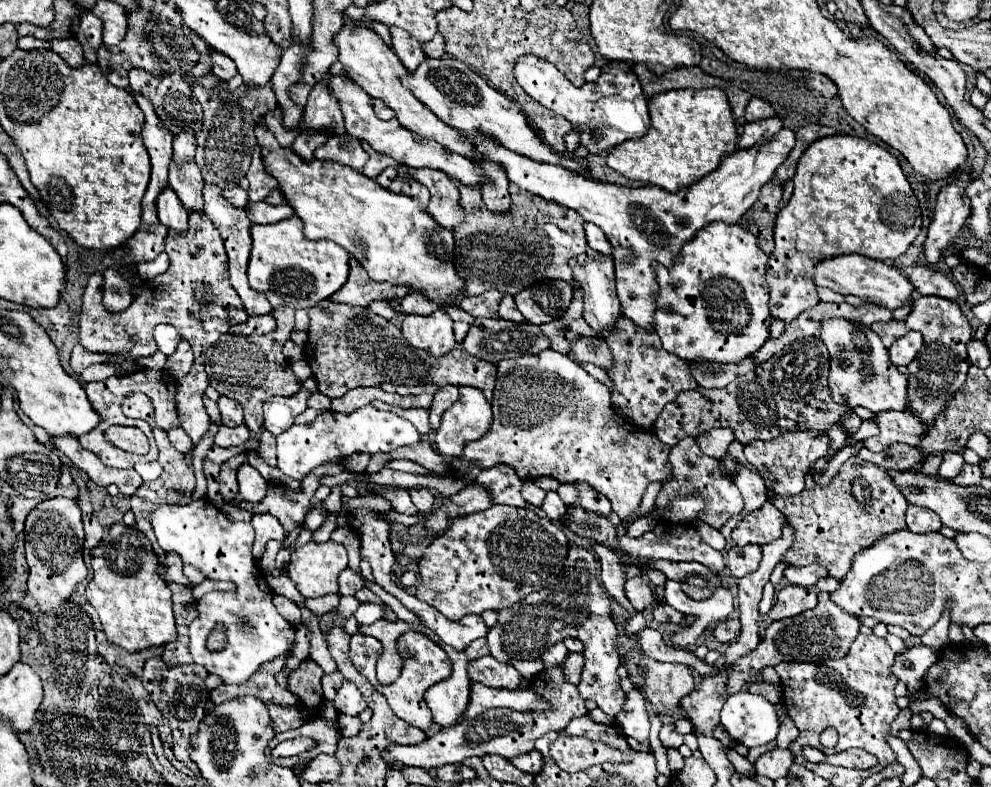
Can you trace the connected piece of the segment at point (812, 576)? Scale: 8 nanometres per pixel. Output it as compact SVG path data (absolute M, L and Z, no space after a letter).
M806 565L806 567L786 567L784 569L784 577L794 583L794 585L800 585L800 587L814 587L816 581L820 577L826 577L828 571L824 567L818 567L818 565Z

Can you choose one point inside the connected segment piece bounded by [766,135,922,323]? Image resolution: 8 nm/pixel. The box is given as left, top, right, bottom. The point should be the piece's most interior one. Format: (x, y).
(850, 196)

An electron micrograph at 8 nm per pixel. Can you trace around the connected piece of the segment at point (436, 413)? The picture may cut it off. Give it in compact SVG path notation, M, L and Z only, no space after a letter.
M440 387L434 393L434 403L432 403L432 409L430 409L430 427L432 427L432 431L436 431L440 427L440 419L444 415L444 411L452 403L456 403L458 397L460 397L458 387Z

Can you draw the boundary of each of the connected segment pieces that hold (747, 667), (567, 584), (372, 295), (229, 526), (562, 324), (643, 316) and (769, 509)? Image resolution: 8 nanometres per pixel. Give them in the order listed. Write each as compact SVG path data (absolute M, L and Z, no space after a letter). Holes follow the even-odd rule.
M818 593L818 605L814 609L808 609L796 617L772 621L766 627L766 633L750 655L746 659L738 661L738 667L734 667L734 675L730 677L730 693L742 691L744 685L750 685L760 679L760 673L768 665L778 665L782 661L814 661L822 663L822 659L838 659L846 655L852 641L858 637L860 621L836 607L826 593Z
M570 545L566 567L554 587L530 593L522 603L500 611L500 621L488 631L490 655L500 663L540 659L554 643L574 637L582 641L585 664L578 691L582 699L592 699L608 715L618 715L624 709L626 695L620 689L620 677L616 673L620 665L620 653L616 643L616 625L612 621L610 599L600 585L600 567L592 551Z
M350 259L350 277L342 285L342 289L330 297L330 301L344 303L350 307L364 307L372 301L402 299L408 293L412 293L412 291L406 291L406 287L394 287L390 283L372 281L360 263Z
M206 499L188 505L164 505L156 509L150 519L162 549L178 551L182 563L200 569L206 579L226 579L238 585L236 593L212 591L198 599L198 617L188 625L194 663L206 667L208 673L218 675L226 685L242 685L266 661L290 653L296 641L296 631L272 605L274 593L260 567L254 563L254 527L250 523L228 521L222 511ZM218 625L224 625L226 645L220 651L210 651L206 639Z
M572 281L572 287L574 287L574 297L572 297L568 311L560 319L542 325L542 331L546 331L546 335L554 343L552 349L562 351L562 353L570 353L572 339L576 339L580 335L594 335L594 329L582 319L582 309L584 309L582 287L576 281Z
M786 127L780 129L780 139L766 139L748 149L736 149L730 155L724 155L720 167L710 175L702 177L694 187L682 189L678 193L668 193L666 189L646 185L646 187L622 187L614 183L604 183L598 179L588 179L578 175L562 165L538 163L526 155L506 149L496 139L484 133L474 133L466 137L472 143L478 159L488 159L498 163L508 181L516 183L520 189L542 195L544 199L554 199L556 203L578 211L584 221L598 225L610 243L614 243L614 267L616 267L616 289L622 303L622 315L630 317L634 323L652 329L654 327L654 309L656 301L652 295L658 291L654 279L652 261L670 265L674 253L680 251L684 241L690 241L692 235L712 221L738 223L738 219L752 207L758 199L760 189L772 179L776 167L788 157L794 147L794 133Z
M766 501L764 507L760 507L758 511L750 511L734 527L732 539L736 545L746 545L746 543L766 545L778 539L784 523L786 523L786 517L770 501Z

